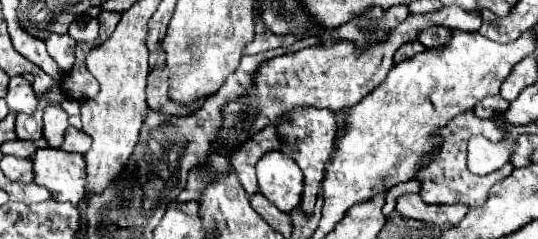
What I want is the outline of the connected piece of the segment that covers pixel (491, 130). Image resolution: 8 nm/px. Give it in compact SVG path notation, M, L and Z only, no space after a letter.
M466 111L466 113L460 113L456 115L440 133L444 137L444 145L434 153L434 159L428 167L420 169L420 175L416 177L420 183L422 183L422 191L420 191L420 197L426 201L426 203L456 203L456 201L464 201L468 203L470 207L478 207L480 203L484 203L484 199L488 197L488 191L494 183L498 183L500 179L508 177L512 173L512 165L504 165L502 169L490 173L490 175L484 175L484 177L478 177L474 173L470 173L468 165L466 165L466 145L468 145L468 139L474 137L474 135L484 135L486 139L490 141L500 141L504 137L504 133L494 125L492 119L480 119L476 117L474 111Z

